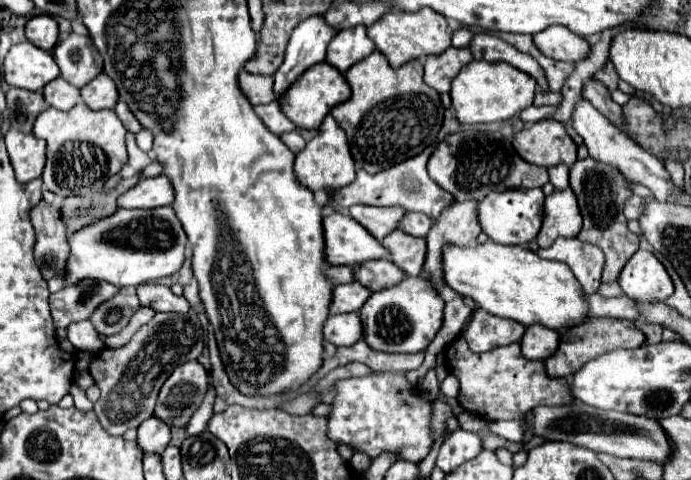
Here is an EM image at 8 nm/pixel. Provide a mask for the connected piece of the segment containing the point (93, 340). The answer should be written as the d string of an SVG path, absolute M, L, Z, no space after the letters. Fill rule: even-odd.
M78 321L72 323L68 327L68 341L78 349L78 351L88 351L88 353L96 353L100 351L104 345L104 341L100 339L100 335L96 333L94 325L90 321Z

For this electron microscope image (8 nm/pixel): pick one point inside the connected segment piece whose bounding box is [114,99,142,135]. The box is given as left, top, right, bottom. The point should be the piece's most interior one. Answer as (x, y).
(122, 111)

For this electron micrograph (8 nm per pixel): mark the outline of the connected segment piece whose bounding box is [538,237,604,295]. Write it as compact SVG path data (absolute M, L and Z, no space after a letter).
M556 239L552 247L538 249L538 255L544 259L564 261L574 277L580 281L586 295L592 295L600 287L600 275L604 267L604 253L600 247L582 243L578 239Z

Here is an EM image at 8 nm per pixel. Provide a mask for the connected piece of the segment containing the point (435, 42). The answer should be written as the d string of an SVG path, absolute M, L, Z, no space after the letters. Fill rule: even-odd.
M420 9L416 13L388 11L384 17L380 17L374 25L368 27L368 37L376 43L376 49L386 55L392 67L400 67L410 59L424 59L428 55L444 53L452 45L452 29L448 21L446 17L440 17L440 13L436 13L434 9Z

